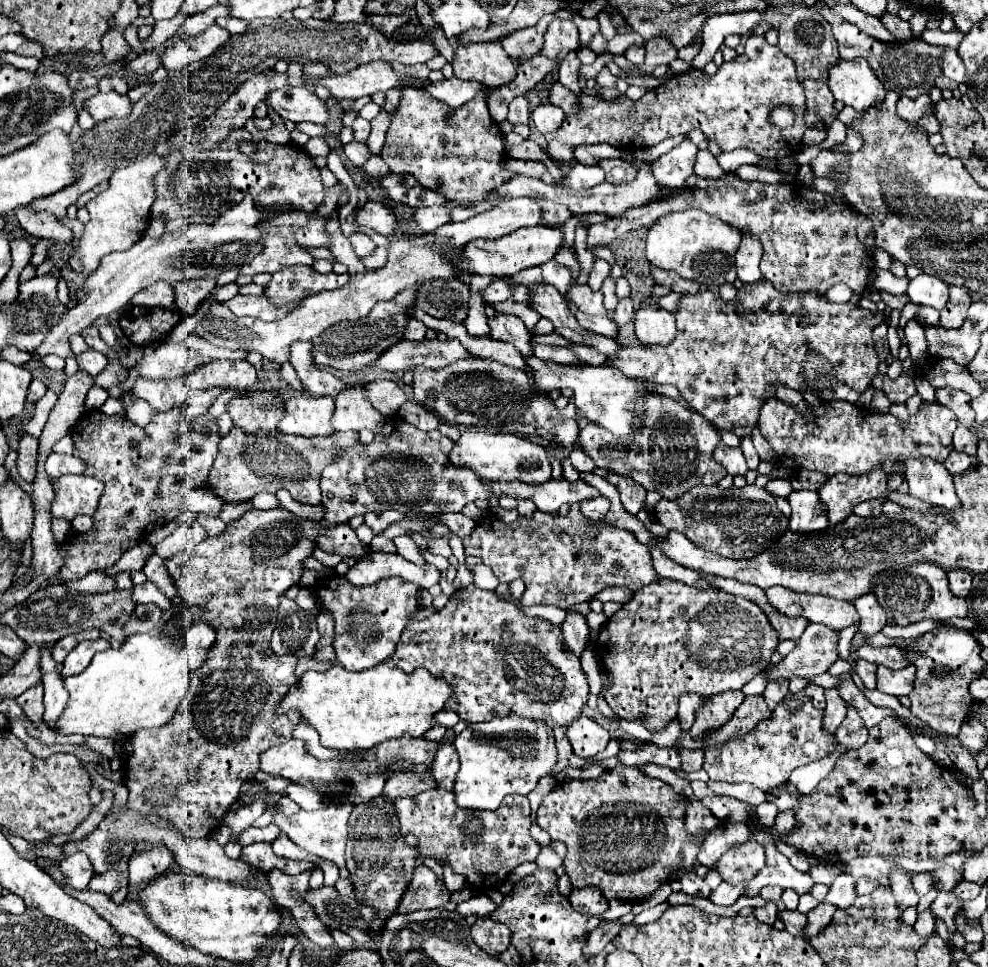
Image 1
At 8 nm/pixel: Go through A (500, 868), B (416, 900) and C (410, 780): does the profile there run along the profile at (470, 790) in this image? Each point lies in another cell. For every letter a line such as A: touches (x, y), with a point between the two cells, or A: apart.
A: touches (485, 809)
B: apart
C: apart

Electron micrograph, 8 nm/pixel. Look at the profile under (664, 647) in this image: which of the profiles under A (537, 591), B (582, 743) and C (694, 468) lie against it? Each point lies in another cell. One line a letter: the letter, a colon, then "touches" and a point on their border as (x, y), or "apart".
A: touches (646, 584)
B: apart
C: apart

